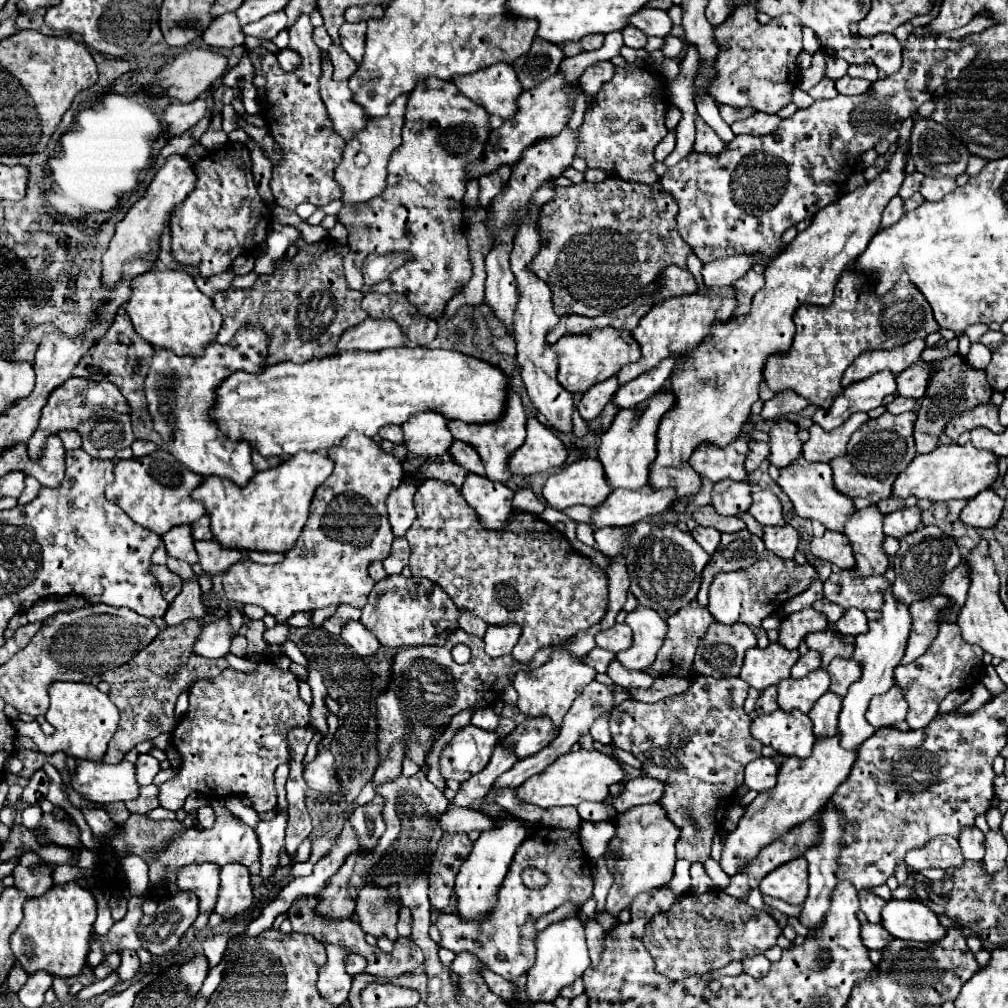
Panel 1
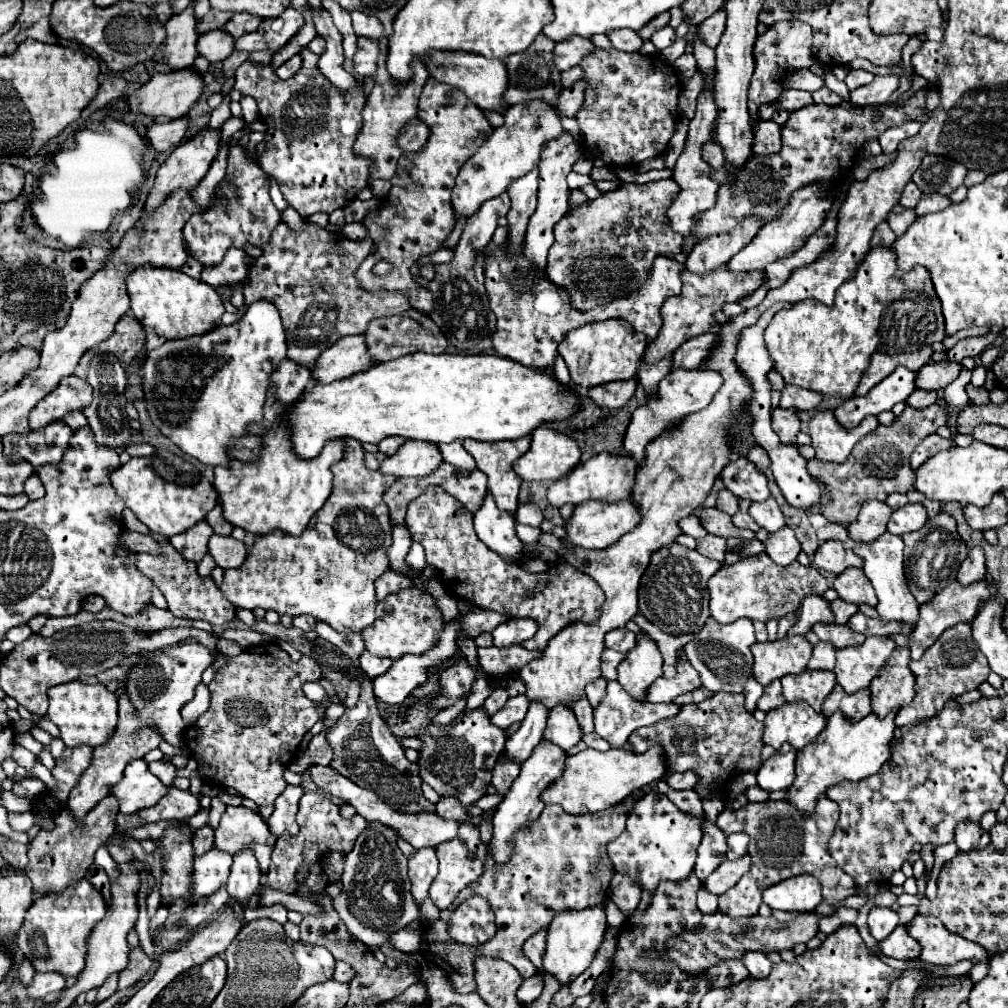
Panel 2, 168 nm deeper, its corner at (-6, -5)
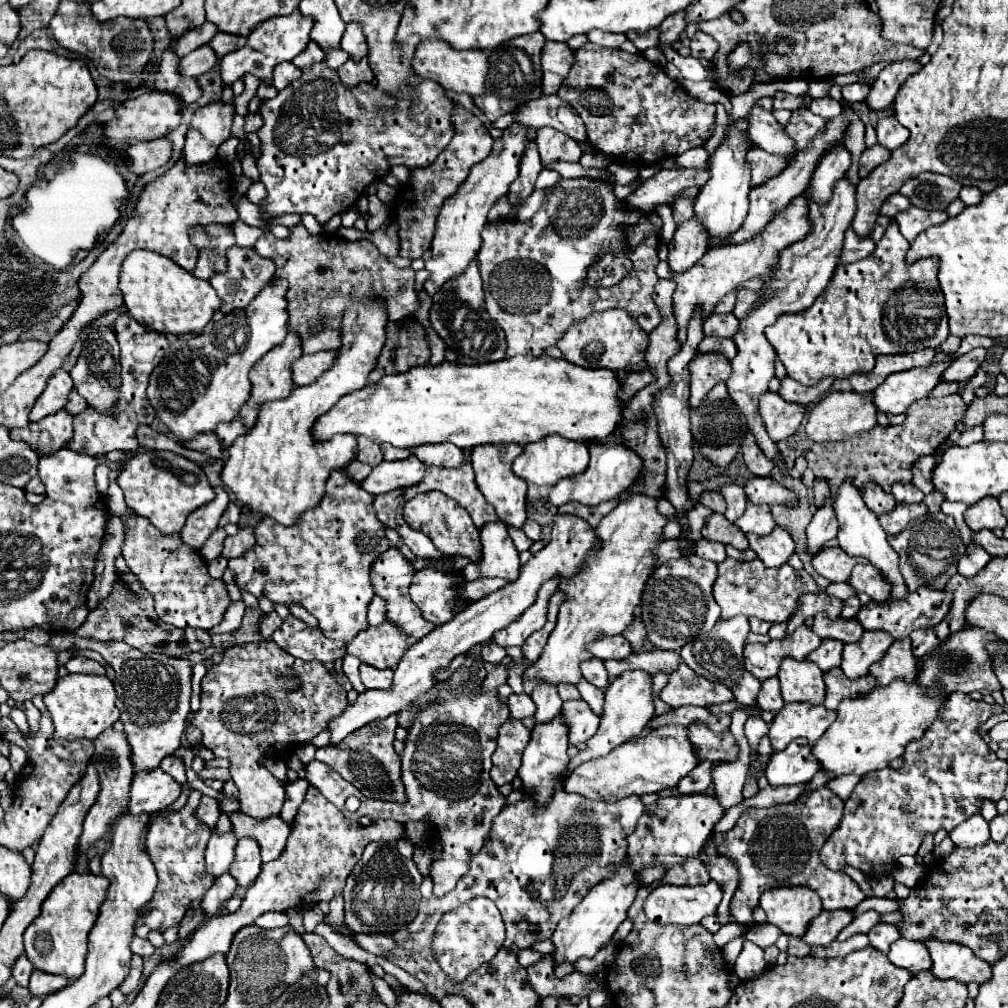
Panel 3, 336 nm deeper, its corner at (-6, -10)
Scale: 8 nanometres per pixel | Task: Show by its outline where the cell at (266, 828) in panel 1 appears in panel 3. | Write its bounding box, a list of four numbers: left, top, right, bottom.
[280,778,308,822]

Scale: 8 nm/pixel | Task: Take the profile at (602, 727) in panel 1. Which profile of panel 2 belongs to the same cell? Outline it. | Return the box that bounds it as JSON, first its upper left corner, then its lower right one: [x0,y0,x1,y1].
[594,681,678,747]

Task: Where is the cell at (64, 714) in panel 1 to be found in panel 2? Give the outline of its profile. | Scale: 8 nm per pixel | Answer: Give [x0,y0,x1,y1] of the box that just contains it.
[48,681,118,749]

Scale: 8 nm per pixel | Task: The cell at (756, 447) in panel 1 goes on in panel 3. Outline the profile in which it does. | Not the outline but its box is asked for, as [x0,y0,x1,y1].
[742,434,774,476]

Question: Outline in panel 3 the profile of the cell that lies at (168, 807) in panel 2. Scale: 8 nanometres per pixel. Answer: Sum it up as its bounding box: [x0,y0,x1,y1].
[196,796,220,828]

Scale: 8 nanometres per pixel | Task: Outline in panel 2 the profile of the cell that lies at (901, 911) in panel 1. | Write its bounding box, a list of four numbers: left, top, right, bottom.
[908,915,988,967]

